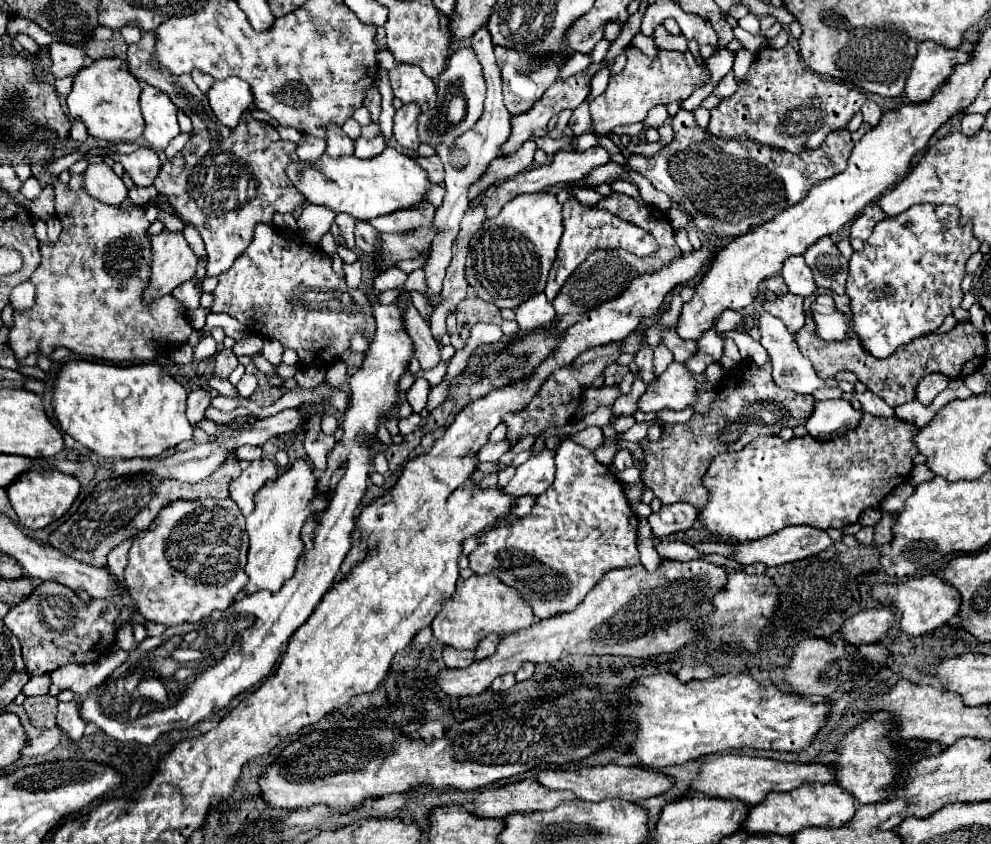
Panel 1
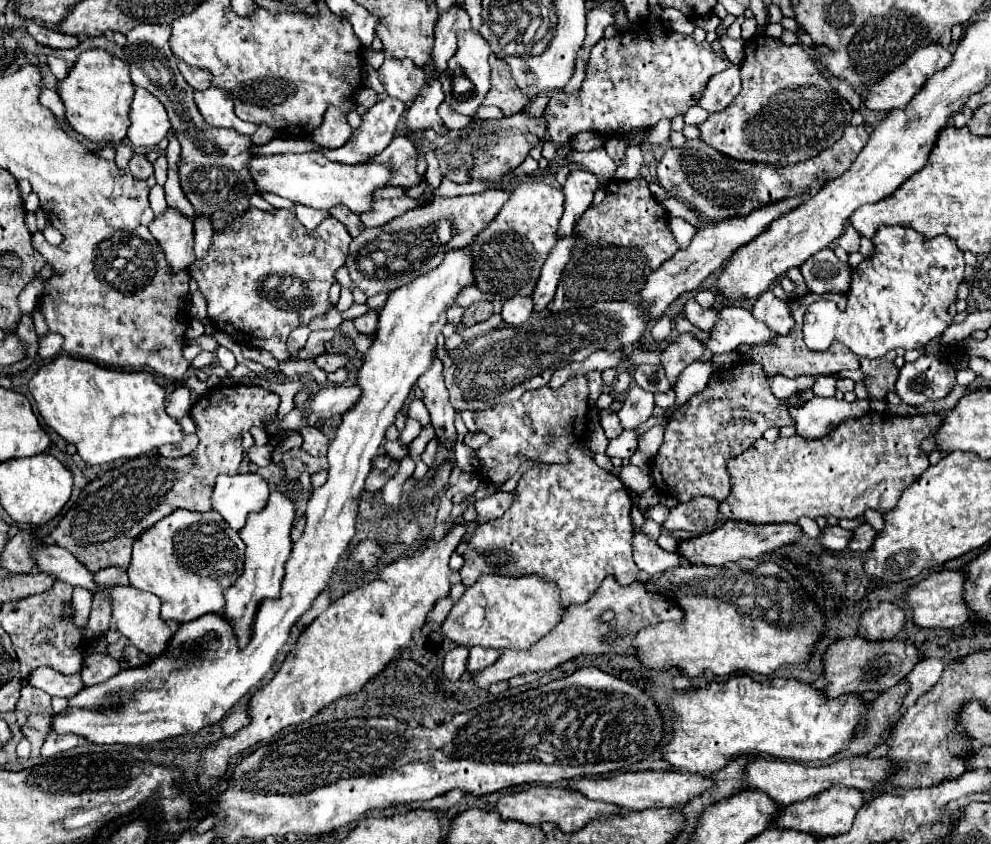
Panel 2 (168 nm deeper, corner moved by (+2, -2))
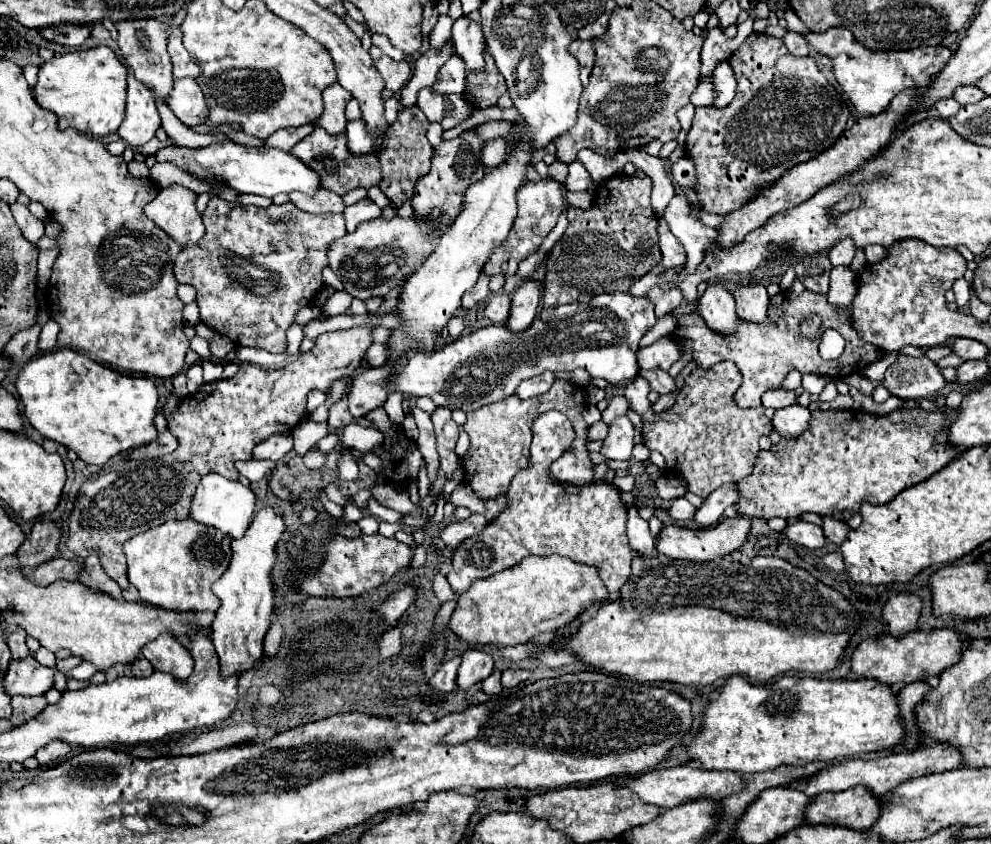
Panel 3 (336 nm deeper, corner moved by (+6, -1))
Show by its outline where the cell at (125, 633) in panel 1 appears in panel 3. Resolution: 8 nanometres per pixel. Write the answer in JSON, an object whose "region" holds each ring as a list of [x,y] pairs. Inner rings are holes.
{"region":[[[139,657],[137,663],[131,663],[131,671],[135,677],[149,677],[153,673],[153,667],[143,657]]]}

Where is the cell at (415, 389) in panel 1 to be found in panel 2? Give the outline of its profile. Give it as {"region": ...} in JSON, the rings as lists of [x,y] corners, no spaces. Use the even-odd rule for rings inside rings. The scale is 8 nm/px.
{"region":[[[413,400],[411,404],[409,404],[409,408],[407,408],[407,416],[409,418],[415,418],[423,428],[425,426],[429,426],[429,412],[427,412],[427,408],[425,408],[425,404],[421,402],[421,400]]]}

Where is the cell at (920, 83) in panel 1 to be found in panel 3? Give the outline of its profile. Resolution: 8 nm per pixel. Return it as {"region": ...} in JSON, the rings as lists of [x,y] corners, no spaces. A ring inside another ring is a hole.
{"region":[[[831,27],[825,33],[807,33],[805,39],[815,51],[831,57],[833,73],[859,115],[877,115],[891,103],[895,95],[903,93],[905,89],[925,87],[951,57],[951,51],[945,45],[919,47],[909,51],[871,51],[859,45],[853,33],[845,27]]]}

